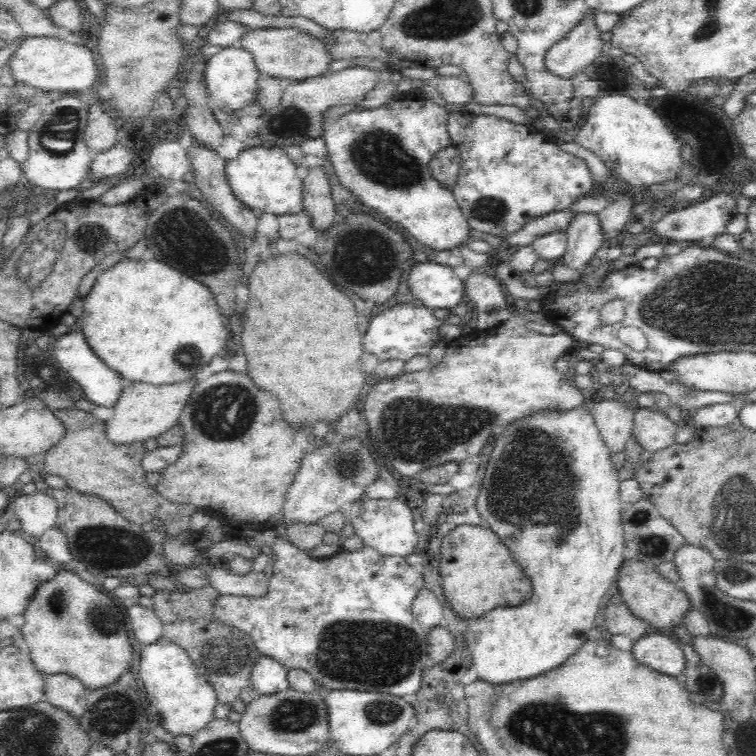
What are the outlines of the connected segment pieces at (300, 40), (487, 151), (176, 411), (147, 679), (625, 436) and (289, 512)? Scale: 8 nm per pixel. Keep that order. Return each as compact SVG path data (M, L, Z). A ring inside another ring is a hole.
M260 28L246 32L241 40L242 49L248 51L254 59L258 72L262 75L270 75L279 79L291 79L295 82L308 78L324 75L324 72L330 67L333 56L326 48L326 44L319 38L296 30L295 28Z
M465 110L450 112L448 120L450 141L461 156L459 175L452 191L472 231L506 238L538 216L567 209L576 200L588 196L594 186L586 161L562 151L557 141L543 134L535 124L522 126L495 115L474 115Z
M194 377L176 381L176 384L128 383L121 398L112 407L114 408L114 416L105 421L106 437L112 443L132 444L166 432L178 424L180 414L189 402L196 386L197 379Z
M164 637L152 644L143 645L139 663L139 676L146 688L151 707L158 710L158 720L174 736L188 734L206 728L215 717L217 694L214 687L196 670L187 652Z
M604 400L591 410L603 443L612 454L626 451L631 444L635 410L623 401Z
M346 438L342 442L324 444L304 454L294 480L287 488L281 522L288 526L292 521L318 523L327 514L342 510L346 502L362 500L368 484L376 482L380 474L380 464L372 452L358 438Z

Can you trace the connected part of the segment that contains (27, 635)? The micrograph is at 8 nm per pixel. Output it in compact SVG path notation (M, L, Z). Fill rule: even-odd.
M65 567L61 571L58 571L51 580L40 582L36 587L34 594L30 597L26 606L26 612L23 612L22 616L25 620L25 623L21 628L21 633L25 640L24 648L31 656L34 666L40 672L43 672L46 675L60 673L74 675L74 678L82 681L86 690L96 690L97 688L112 684L115 680L118 680L118 677L123 672L128 671L128 666L130 666L130 662L132 662L132 645L130 645L130 640L128 639L127 615L124 608L120 604L116 604L116 598L110 598L110 596L108 596L108 591L104 592L104 590L96 590L92 584L88 584L86 579L82 579L82 577L74 573L71 568Z

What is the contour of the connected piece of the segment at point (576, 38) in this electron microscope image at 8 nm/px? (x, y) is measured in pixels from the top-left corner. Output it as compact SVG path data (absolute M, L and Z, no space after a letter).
M592 10L562 40L548 48L544 54L548 71L568 79L584 72L605 51L605 42L594 23L597 12Z

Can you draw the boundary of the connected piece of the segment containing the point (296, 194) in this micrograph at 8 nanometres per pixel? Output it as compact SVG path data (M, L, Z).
M253 146L242 150L234 160L226 162L225 171L230 189L242 203L256 214L296 214L302 210L303 182L296 175L295 162L284 150L274 146Z

